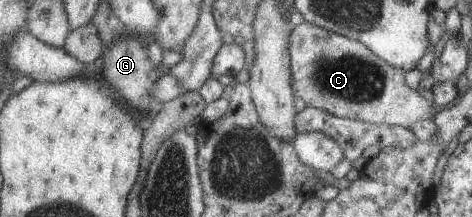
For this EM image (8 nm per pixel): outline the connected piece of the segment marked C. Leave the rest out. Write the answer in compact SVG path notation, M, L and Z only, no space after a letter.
M308 23L294 25L289 38L290 69L294 98L301 98L306 106L328 112L342 119L375 123L376 125L399 125L411 129L419 121L434 120L433 102L425 99L418 90L405 83L406 72L391 66L373 54L362 42L329 32L323 27Z

